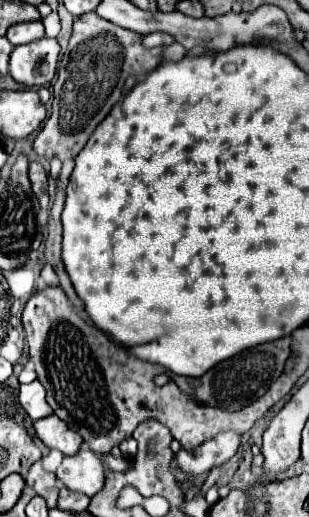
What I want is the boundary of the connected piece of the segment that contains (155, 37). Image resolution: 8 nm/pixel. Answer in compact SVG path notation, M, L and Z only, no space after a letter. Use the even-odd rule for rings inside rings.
M151 32L151 34L143 36L143 40L141 40L141 44L143 44L145 48L169 46L169 44L173 44L173 42L175 42L175 38L173 38L173 36L169 36L169 34L163 34L163 32Z

